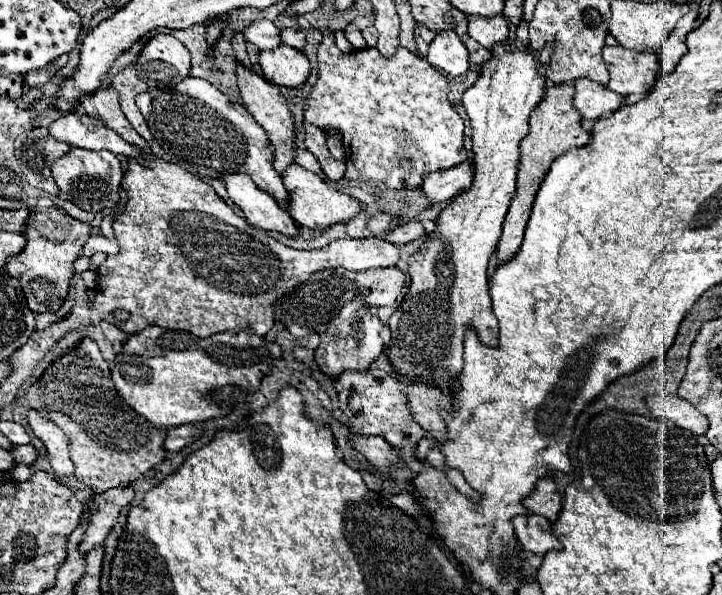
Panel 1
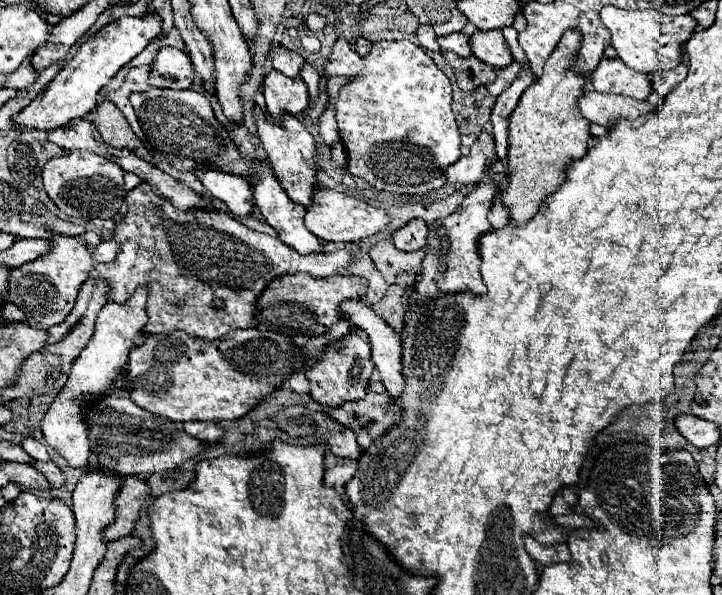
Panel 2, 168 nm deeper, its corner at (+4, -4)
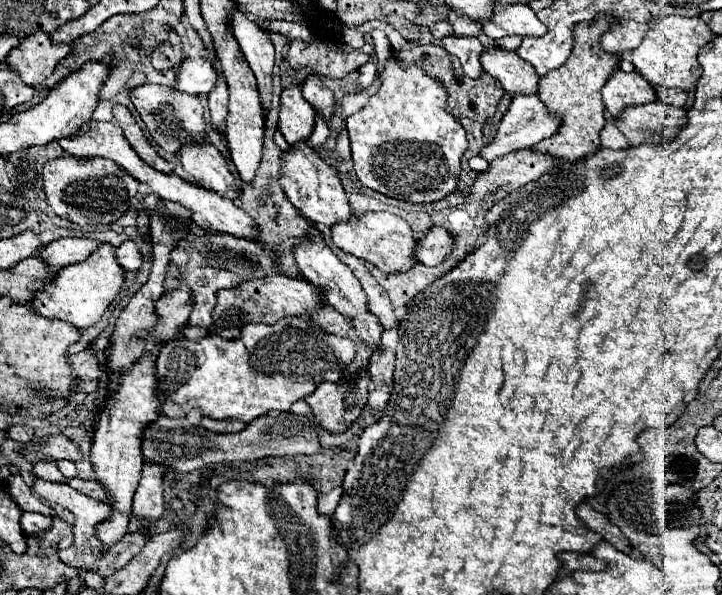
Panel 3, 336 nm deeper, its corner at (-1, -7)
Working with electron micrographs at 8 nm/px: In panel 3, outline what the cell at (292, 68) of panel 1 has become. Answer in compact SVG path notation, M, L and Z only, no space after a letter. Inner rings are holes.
M289 85L281 91L279 109L279 129L289 145L307 139L313 131L315 109L307 103L299 91L299 85Z

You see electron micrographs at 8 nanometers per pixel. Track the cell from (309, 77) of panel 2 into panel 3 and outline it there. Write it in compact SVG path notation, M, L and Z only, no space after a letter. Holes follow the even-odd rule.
M315 117L315 129L313 129L313 133L309 135L309 139L307 139L309 145L317 149L321 143L325 143L327 135L329 135L329 127L325 125L325 121L321 121L321 117Z

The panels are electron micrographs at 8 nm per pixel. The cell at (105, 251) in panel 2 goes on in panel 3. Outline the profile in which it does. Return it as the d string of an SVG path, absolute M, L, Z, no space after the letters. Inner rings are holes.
M125 241L119 247L115 247L115 259L125 271L137 271L143 261L139 247L133 241Z

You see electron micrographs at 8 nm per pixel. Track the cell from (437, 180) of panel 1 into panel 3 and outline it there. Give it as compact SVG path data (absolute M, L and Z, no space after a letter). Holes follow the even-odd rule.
M515 95L511 99L511 105L509 105L507 113L503 115L503 119L499 123L499 131L497 131L495 139L489 145L485 145L479 155L485 161L493 161L497 157L503 157L507 153L511 153L511 151L531 147L531 145L539 143L541 139L547 139L557 129L559 129L559 119L555 119L555 115L551 115L547 111L547 107L543 107L543 103L539 101L537 95Z

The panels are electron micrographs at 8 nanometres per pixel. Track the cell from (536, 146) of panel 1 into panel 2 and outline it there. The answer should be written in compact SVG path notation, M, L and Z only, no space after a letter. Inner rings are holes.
M576 28L566 30L552 56L546 60L542 76L524 90L518 106L510 114L506 162L508 182L502 188L502 204L510 208L508 222L516 226L526 224L526 220L538 212L542 200L564 184L568 164L588 152L588 140L592 136L590 122L580 114L578 108L578 100L584 92L584 82L588 76L578 76L578 72L572 70L580 44L582 34Z

